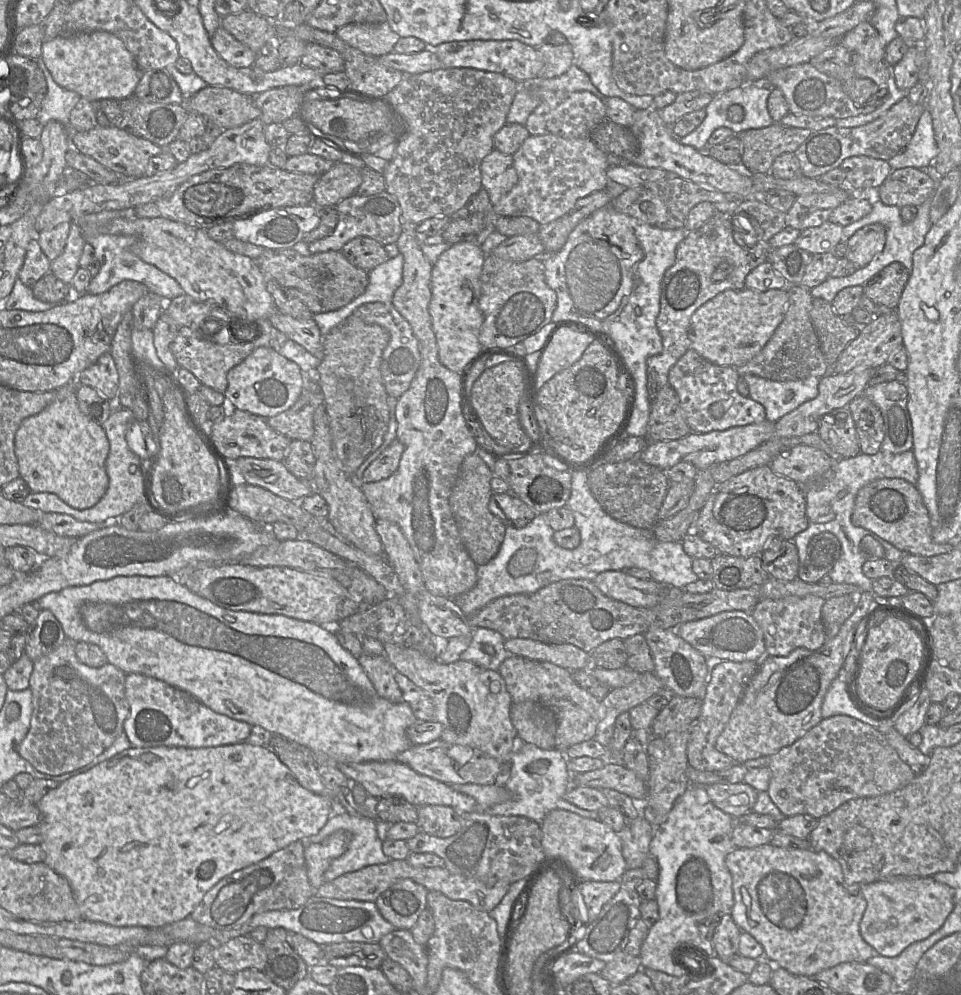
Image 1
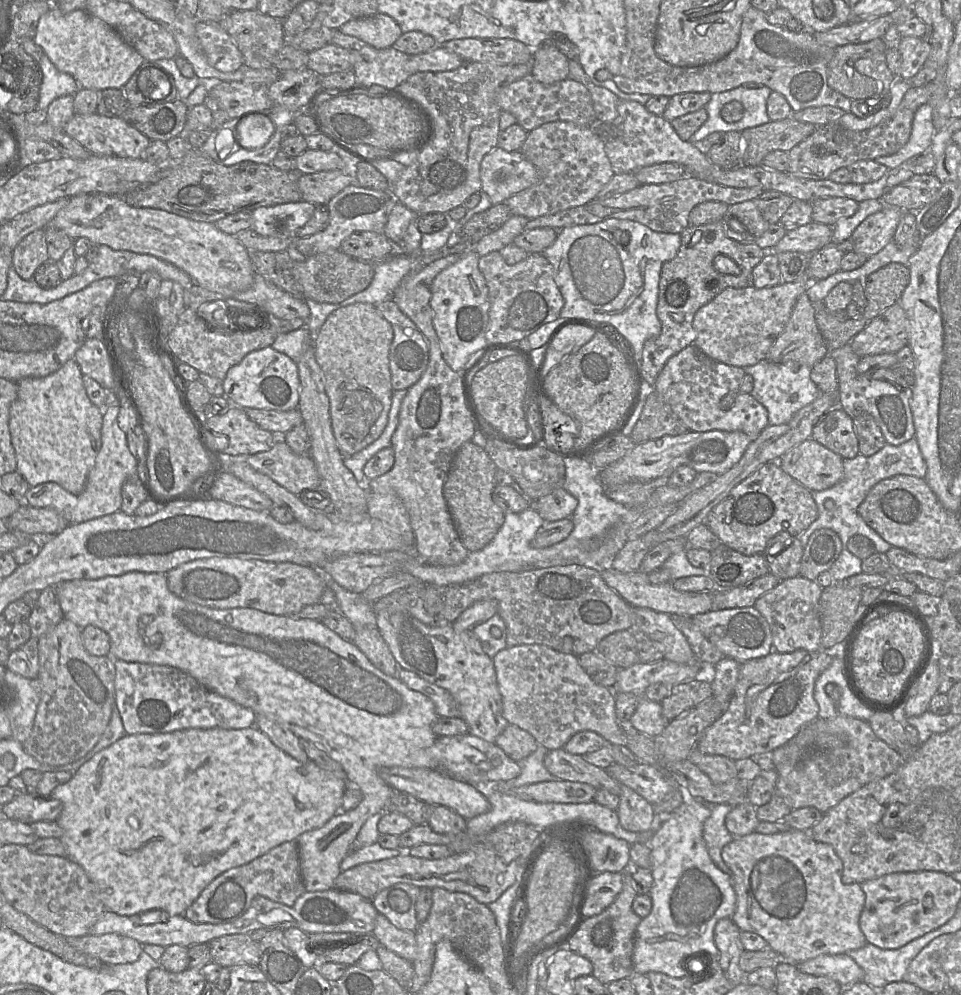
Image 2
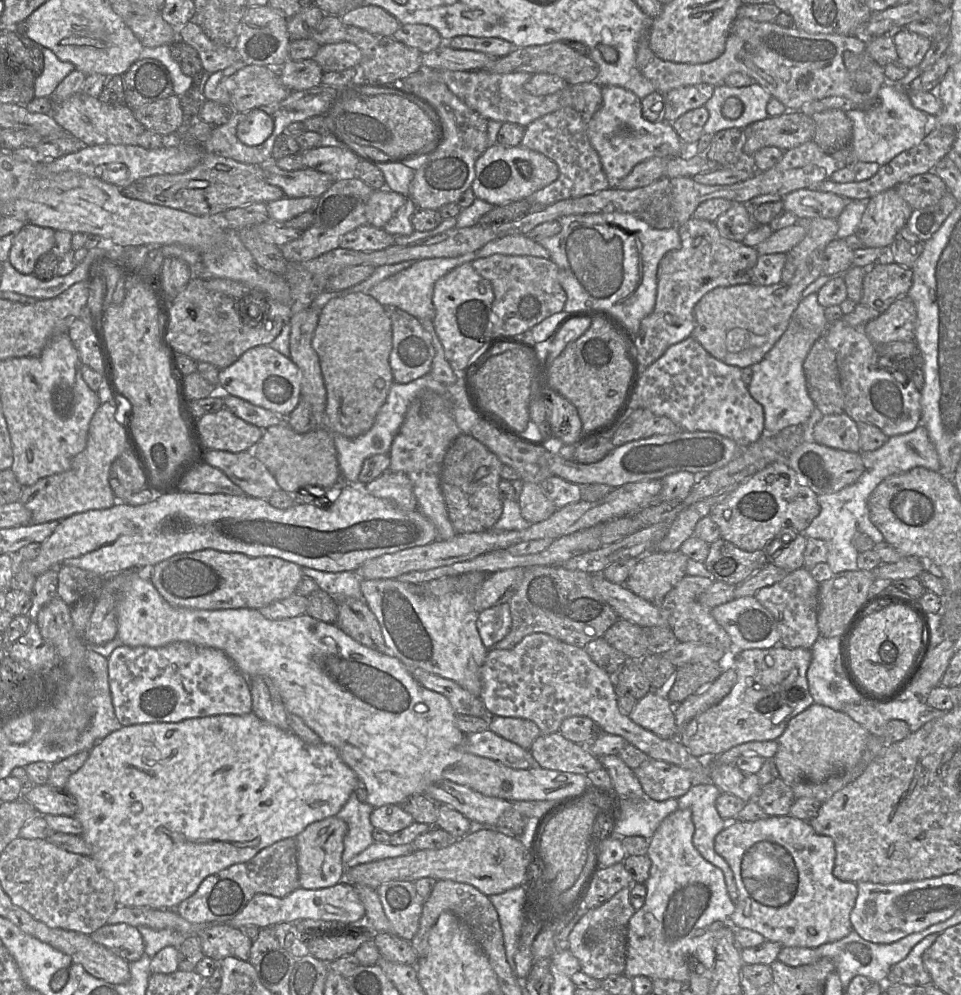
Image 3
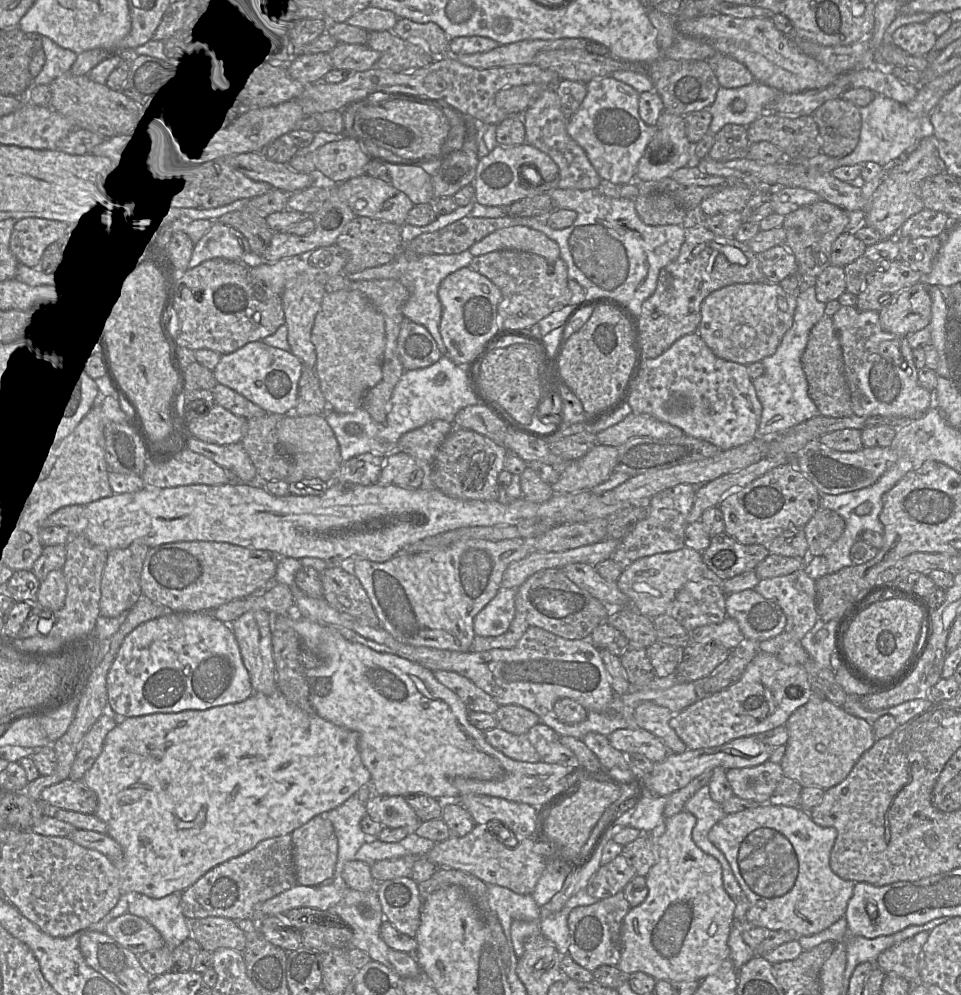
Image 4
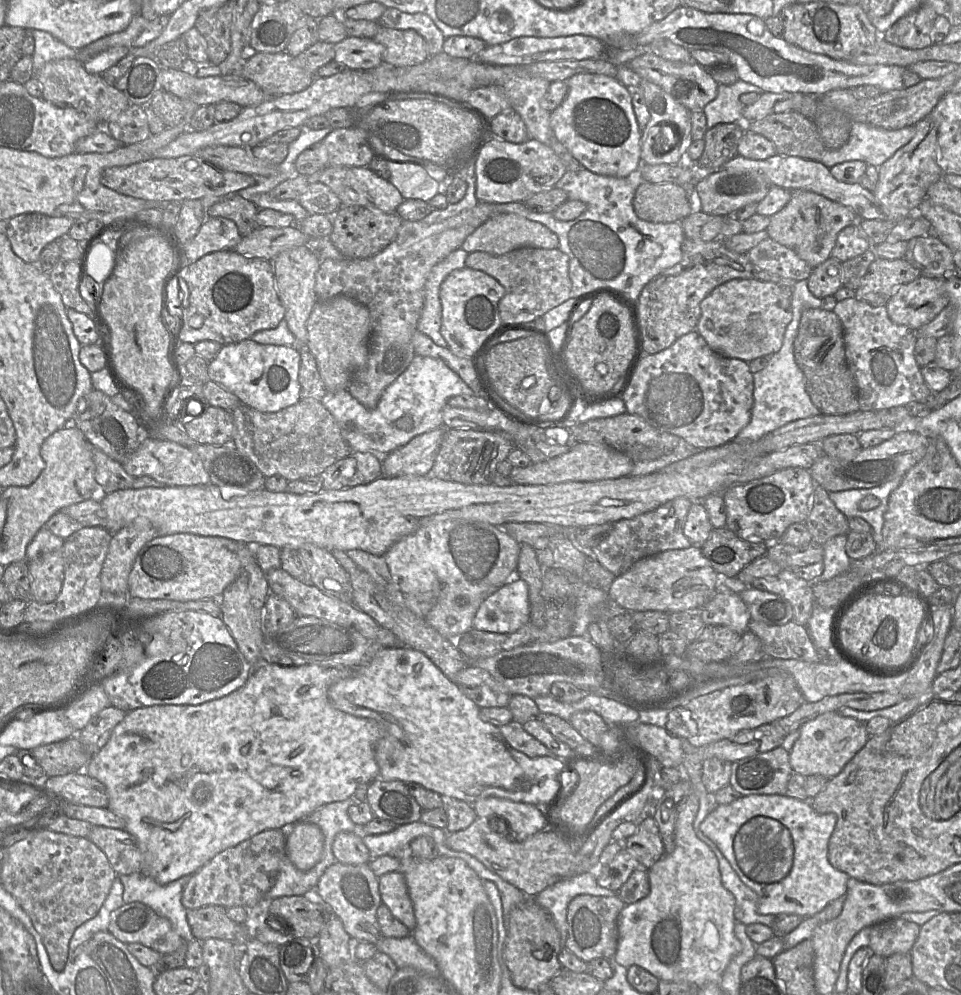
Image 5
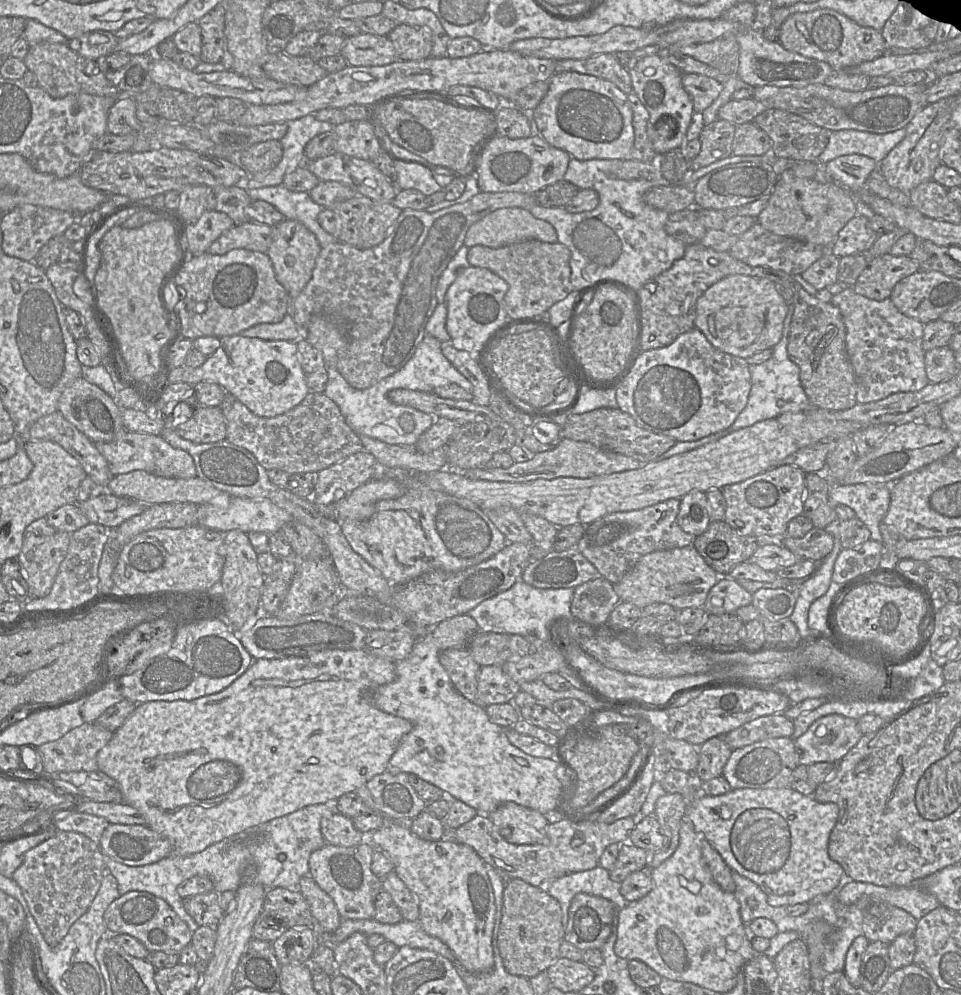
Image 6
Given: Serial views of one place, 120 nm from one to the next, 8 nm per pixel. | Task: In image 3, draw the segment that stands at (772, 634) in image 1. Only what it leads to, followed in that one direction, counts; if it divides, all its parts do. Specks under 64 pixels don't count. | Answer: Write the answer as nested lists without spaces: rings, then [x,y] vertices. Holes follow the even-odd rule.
[[[804,567],[787,574],[779,582],[758,590],[754,597],[774,617],[780,635],[780,644],[786,648],[813,646],[820,636],[817,625],[819,583]]]

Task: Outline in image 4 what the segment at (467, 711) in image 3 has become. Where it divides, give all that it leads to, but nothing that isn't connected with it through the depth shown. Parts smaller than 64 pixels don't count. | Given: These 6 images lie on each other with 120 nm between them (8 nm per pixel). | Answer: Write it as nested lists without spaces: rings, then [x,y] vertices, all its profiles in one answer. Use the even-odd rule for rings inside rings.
[[[433,671],[442,685],[453,691],[469,712],[495,714],[500,705],[468,678],[452,671]]]

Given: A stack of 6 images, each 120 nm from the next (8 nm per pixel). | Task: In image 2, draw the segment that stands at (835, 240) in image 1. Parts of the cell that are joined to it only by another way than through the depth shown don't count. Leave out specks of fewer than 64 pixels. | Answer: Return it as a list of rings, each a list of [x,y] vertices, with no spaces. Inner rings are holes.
[[[811,222],[787,231],[772,252],[801,252],[808,255],[832,243],[833,229],[829,225]]]

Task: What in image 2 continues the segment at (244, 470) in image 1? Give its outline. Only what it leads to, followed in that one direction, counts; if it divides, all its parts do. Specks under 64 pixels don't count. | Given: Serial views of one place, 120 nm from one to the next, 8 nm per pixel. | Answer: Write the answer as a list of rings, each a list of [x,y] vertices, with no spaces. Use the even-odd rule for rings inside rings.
[[[285,435],[276,436],[278,441],[270,450],[249,455],[247,463],[294,495],[299,496],[304,490],[320,489],[320,477],[312,457],[295,454],[285,442]]]

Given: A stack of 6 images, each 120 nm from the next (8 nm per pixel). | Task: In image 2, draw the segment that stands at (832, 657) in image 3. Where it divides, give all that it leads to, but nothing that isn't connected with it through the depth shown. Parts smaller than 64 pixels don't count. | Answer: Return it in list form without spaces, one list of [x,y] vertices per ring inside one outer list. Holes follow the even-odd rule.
[[[833,651],[833,660],[817,678],[814,686],[818,718],[827,719],[838,715],[869,720],[873,712],[863,706],[849,691],[843,676],[843,662]]]

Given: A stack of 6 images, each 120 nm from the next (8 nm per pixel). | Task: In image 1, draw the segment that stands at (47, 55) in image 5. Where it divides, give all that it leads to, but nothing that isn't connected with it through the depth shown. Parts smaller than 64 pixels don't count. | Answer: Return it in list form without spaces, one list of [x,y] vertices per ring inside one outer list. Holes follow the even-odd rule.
[[[42,57],[36,60],[47,82],[47,93],[36,119],[43,126],[49,121],[57,121],[61,123],[68,133],[70,149],[72,133],[74,132],[70,123],[70,113],[80,100],[81,96],[76,92],[59,86],[54,81]]]

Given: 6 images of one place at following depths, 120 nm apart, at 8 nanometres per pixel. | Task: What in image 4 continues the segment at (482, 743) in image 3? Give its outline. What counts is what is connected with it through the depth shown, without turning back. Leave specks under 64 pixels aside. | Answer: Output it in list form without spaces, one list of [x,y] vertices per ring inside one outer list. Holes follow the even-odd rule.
[[[493,728],[484,734],[487,742],[508,758],[529,763],[541,761],[526,735],[514,735],[500,728]]]

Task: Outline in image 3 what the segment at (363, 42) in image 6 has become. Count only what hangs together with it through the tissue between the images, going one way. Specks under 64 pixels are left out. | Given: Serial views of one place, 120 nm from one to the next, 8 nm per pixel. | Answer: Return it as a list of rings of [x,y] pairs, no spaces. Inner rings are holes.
[[[349,41],[323,45],[313,57],[323,72],[338,72],[348,68],[357,68],[361,58],[361,50]]]

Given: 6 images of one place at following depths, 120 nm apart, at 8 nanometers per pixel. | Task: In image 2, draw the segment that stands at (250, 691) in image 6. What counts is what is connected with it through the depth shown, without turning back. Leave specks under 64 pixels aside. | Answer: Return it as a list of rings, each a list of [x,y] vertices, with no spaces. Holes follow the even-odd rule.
[[[190,728],[169,733],[125,735],[96,753],[68,782],[58,785],[52,791],[51,798],[61,801],[63,805],[56,822],[63,830],[60,840],[65,847],[66,857],[85,870],[107,911],[130,916],[149,910],[163,910],[173,916],[183,915],[202,890],[223,872],[249,863],[284,842],[297,842],[302,833],[323,826],[341,807],[346,783],[310,759],[300,762],[291,757],[258,728]]]

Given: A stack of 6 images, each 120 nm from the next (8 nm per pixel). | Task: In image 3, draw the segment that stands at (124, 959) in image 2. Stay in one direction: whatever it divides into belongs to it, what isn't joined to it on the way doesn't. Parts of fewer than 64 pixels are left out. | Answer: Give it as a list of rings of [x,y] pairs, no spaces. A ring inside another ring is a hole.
[[[126,923],[105,924],[90,937],[128,962],[138,961],[145,953],[141,933]]]

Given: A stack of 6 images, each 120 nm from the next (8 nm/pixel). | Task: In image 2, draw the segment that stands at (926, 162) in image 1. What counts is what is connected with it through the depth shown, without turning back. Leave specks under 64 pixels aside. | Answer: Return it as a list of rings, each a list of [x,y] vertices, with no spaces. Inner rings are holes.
[[[929,103],[921,105],[914,114],[908,142],[895,154],[877,157],[875,161],[888,169],[896,168],[926,151],[932,143],[934,133],[932,107]]]

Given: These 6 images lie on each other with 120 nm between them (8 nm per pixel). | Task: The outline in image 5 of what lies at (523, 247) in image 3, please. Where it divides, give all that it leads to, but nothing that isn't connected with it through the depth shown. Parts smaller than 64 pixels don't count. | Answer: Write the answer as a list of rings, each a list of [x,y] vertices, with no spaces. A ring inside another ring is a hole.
[[[497,214],[471,233],[461,247],[468,253],[475,251],[501,255],[521,247],[554,249],[559,247],[557,235],[543,224],[516,214]]]

